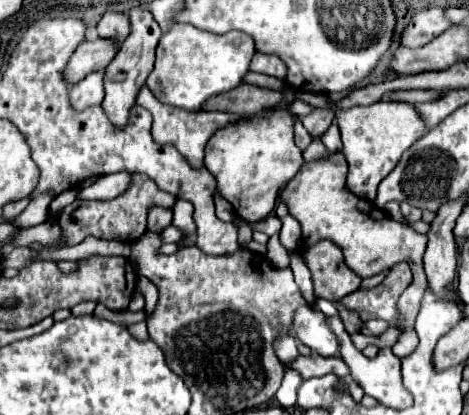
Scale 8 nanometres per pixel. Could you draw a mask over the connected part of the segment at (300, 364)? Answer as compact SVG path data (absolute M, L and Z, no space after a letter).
M313 353L311 357L297 357L293 361L293 367L303 375L303 379L311 379L311 377L321 377L327 373L335 373L339 379L349 379L349 367L345 365L345 361L341 357L321 357L317 353Z

